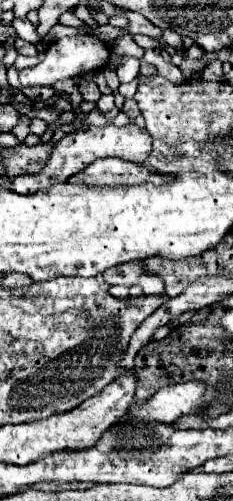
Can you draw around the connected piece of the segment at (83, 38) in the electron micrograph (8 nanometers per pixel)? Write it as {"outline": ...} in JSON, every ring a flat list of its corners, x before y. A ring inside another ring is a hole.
{"outline":[[80,34,80,36,70,36,70,38,60,38,58,42,54,42,46,54,44,60,34,66,34,68,26,68,20,72,20,82,24,86,50,86,56,80,64,80,64,78,74,78,74,76,82,76,86,72,92,72,96,68,102,68,106,64,110,56,108,46,90,34]]}

